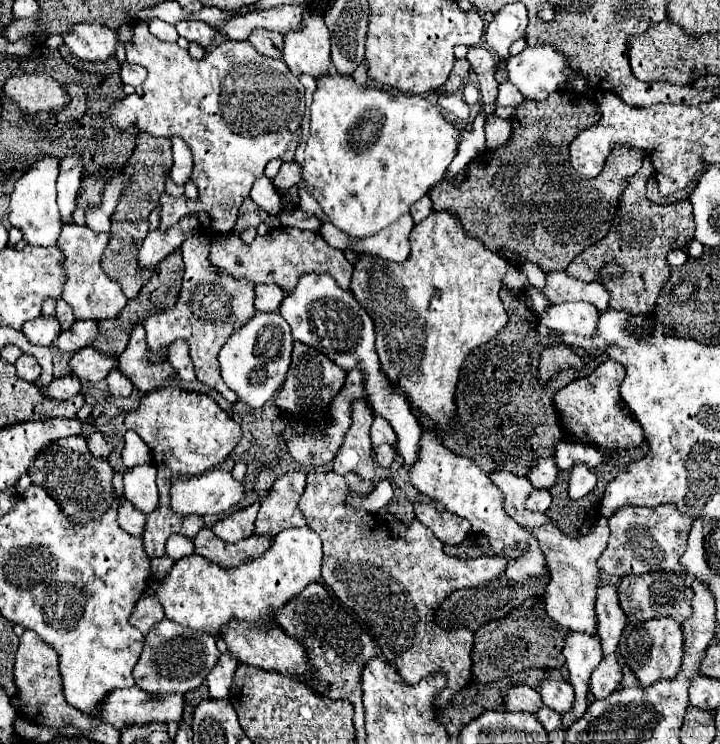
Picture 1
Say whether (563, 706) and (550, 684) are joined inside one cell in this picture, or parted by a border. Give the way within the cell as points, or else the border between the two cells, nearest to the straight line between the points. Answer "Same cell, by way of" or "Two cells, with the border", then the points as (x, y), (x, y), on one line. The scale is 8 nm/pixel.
Same cell, by way of (554, 702)

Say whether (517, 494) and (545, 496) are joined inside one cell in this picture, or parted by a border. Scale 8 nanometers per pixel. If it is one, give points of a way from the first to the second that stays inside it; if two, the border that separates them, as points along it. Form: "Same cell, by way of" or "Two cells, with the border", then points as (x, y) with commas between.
Two cells, with the border (532, 488), (530, 496), (528, 496), (526, 502), (527, 509), (531, 511), (538, 511), (545, 514)

